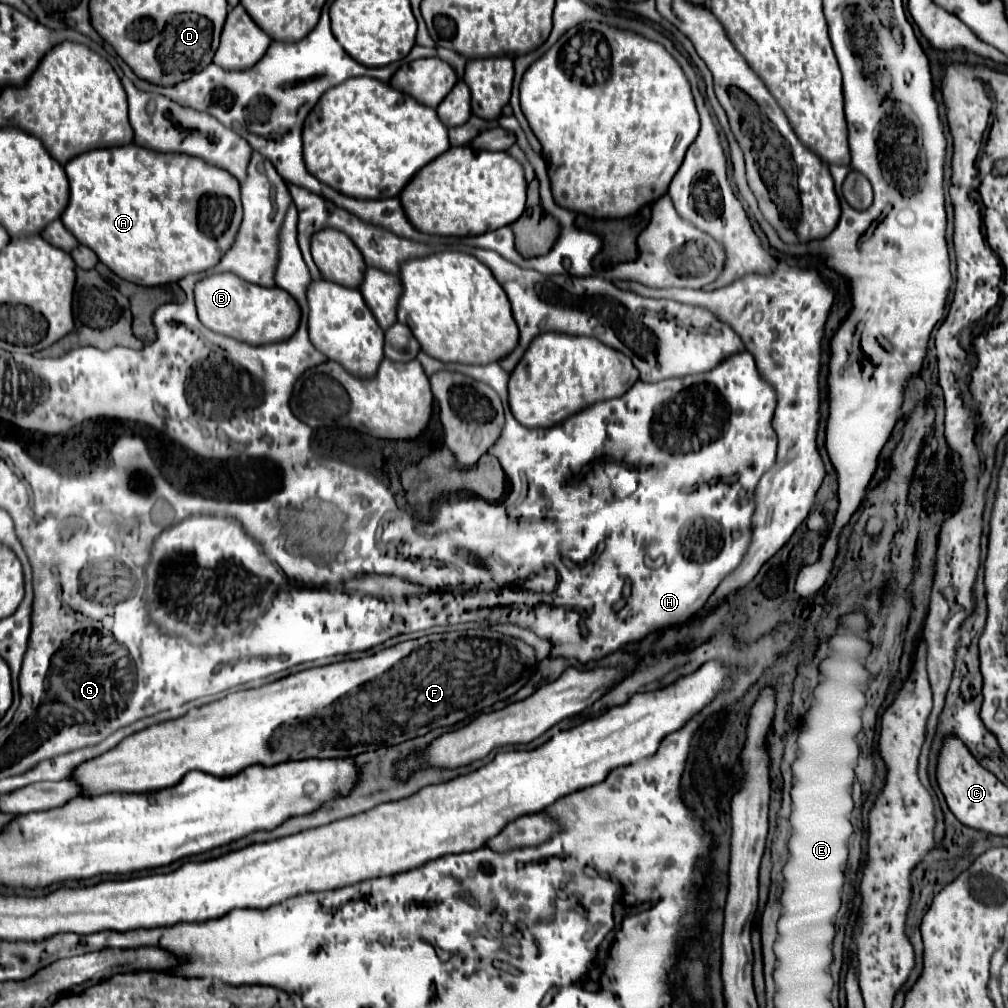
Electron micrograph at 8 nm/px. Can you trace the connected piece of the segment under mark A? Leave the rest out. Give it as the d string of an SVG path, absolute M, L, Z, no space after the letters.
M130 143L130 145L122 145L122 147L106 147L106 149L86 151L86 153L74 157L72 161L68 161L64 165L64 171L66 171L68 181L70 181L70 201L68 201L68 207L64 209L62 217L60 217L64 227L78 239L78 243L90 247L98 255L98 259L106 267L110 267L118 277L122 277L126 281L132 281L132 283L138 283L138 285L144 285L144 287L174 283L184 275L202 273L202 271L208 271L210 267L214 267L220 261L222 253L226 253L230 249L230 245L234 243L236 231L238 231L240 221L242 221L238 179L232 177L228 171L224 171L224 169L220 169L216 165L210 165L210 163L206 163L202 159L196 159L192 155L158 153L158 151L152 151L152 149L142 149L136 143Z

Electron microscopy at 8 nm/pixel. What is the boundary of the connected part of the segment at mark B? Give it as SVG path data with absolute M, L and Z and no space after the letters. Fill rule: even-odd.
M218 273L200 279L194 287L198 319L214 333L250 343L266 345L288 339L300 321L300 307L290 293L280 287L260 287L240 279L234 273Z

